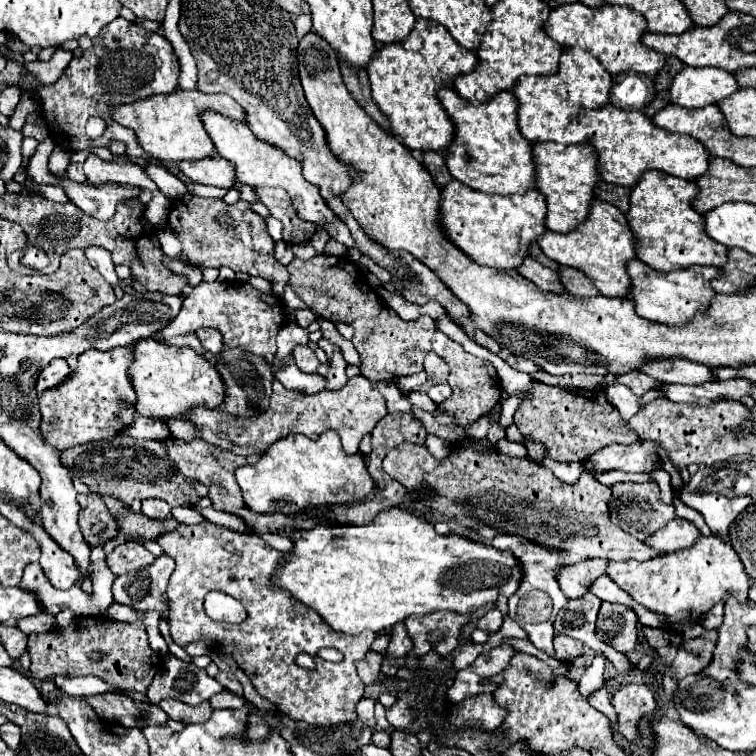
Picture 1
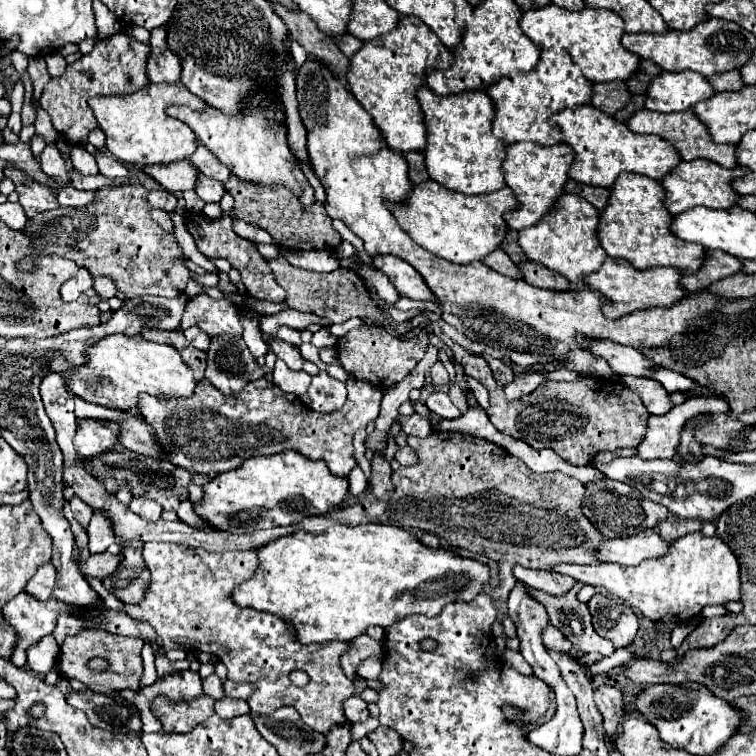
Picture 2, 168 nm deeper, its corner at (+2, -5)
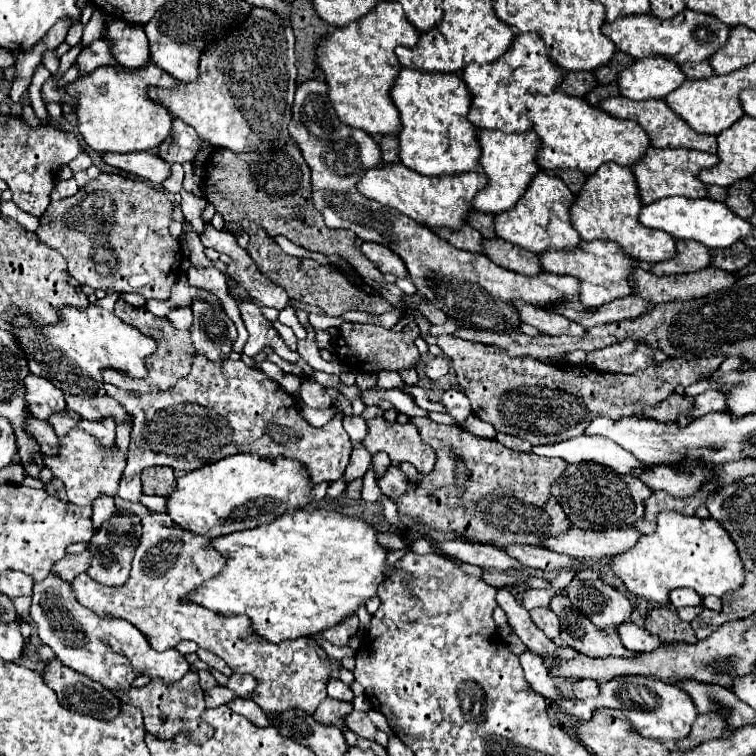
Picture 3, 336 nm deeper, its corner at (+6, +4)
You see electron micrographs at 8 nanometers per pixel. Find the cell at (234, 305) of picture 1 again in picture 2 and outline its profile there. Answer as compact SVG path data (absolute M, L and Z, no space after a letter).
M200 293L188 299L182 323L176 331L184 331L188 327L200 327L204 333L212 335L234 335L242 337L242 321L240 311L228 299L214 299L206 293Z

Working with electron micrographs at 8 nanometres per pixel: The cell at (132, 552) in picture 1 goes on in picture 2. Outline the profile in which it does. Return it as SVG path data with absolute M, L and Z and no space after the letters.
M104 551L100 555L90 555L84 565L80 565L80 571L84 575L96 577L96 579L106 579L106 575L112 575L122 563L122 555L114 555L110 551Z

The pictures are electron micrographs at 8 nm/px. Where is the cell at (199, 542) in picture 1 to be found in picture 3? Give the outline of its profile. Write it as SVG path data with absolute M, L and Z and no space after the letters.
M142 518L142 536L134 552L130 578L122 586L102 586L88 574L80 574L70 584L78 602L94 614L122 618L134 624L158 652L174 648L182 640L192 640L200 648L210 650L222 658L232 672L250 674L258 680L252 700L268 714L284 712L290 708L302 708L306 714L314 714L318 704L326 698L326 682L330 680L330 660L326 652L310 638L286 640L270 644L252 634L250 620L246 616L224 618L198 604L182 600L190 590L198 588L206 580L214 578L224 566L224 558L210 546L208 538L196 536L182 528L168 528L152 520Z

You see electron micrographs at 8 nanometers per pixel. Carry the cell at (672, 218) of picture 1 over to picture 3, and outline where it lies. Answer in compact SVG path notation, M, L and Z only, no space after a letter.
M602 164L594 174L586 178L580 194L570 206L570 224L578 230L582 240L612 240L620 250L638 262L662 262L674 258L674 238L662 234L662 230L650 230L638 222L642 202L638 202L638 186L630 168L618 164Z

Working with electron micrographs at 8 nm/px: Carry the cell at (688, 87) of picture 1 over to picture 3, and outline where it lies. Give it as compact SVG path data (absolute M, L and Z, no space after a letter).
M654 56L636 60L632 66L624 68L618 74L618 88L620 94L630 100L648 100L664 98L684 80L686 76L676 62L670 62L662 56Z

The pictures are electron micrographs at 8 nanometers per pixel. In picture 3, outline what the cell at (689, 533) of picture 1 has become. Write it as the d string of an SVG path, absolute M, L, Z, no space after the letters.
M572 526L568 532L546 538L544 542L540 542L540 546L578 560L586 560L586 558L596 560L630 550L638 542L638 538L640 532L634 528L596 532L596 530L578 530Z

